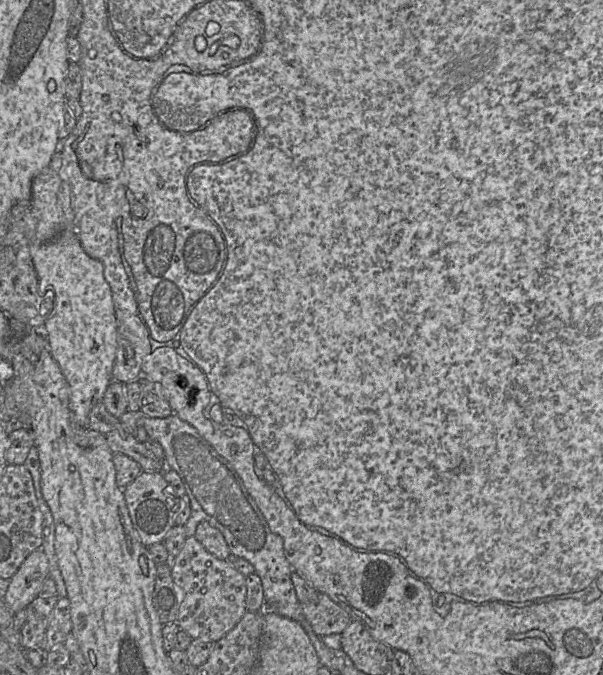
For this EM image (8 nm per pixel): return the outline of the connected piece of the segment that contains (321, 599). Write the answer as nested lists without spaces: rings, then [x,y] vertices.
[[[319,593],[313,603],[301,603],[301,608],[312,630],[321,638],[341,634],[351,622],[349,614],[324,593]]]

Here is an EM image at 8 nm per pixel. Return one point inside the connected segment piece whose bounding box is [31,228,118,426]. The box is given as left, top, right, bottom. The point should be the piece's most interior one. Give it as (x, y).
(81, 331)

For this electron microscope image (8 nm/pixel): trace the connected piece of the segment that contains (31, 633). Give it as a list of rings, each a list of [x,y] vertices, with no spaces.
[[[36,597],[26,608],[26,621],[20,630],[23,650],[41,649],[44,646],[46,630],[58,597]]]

